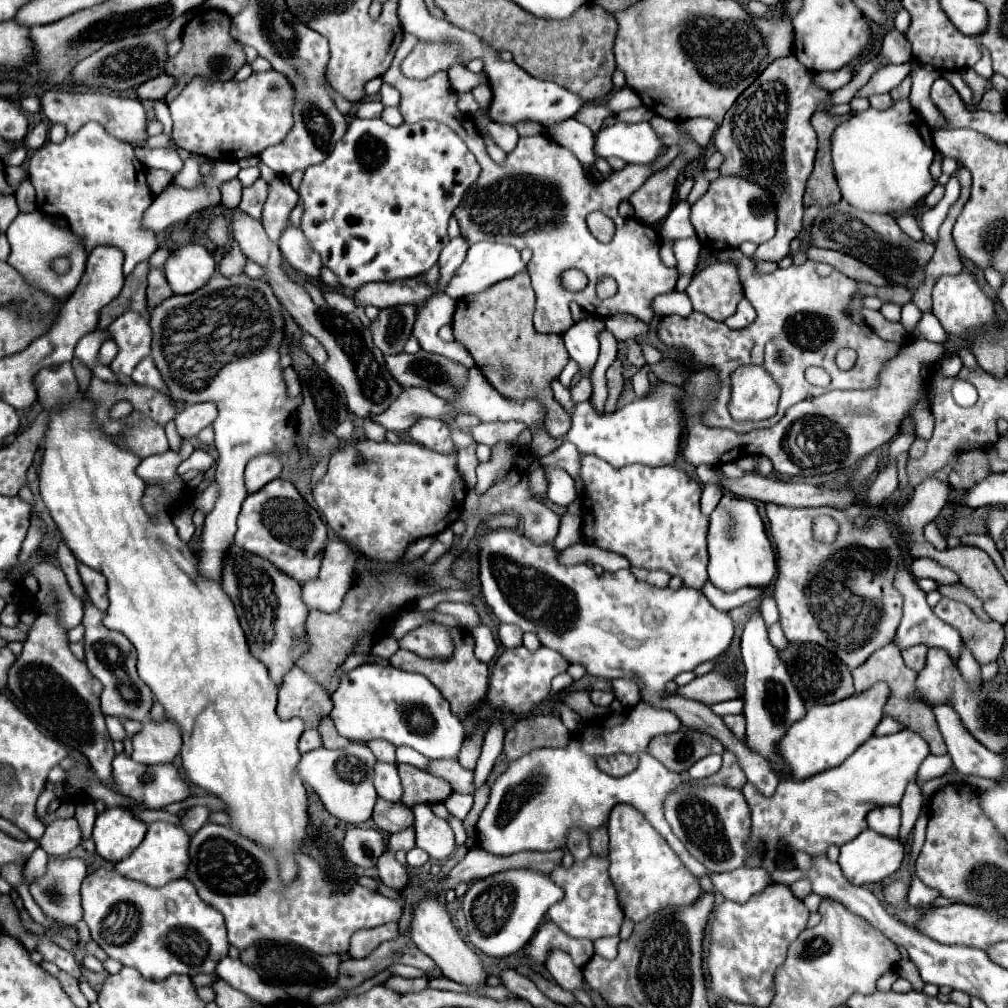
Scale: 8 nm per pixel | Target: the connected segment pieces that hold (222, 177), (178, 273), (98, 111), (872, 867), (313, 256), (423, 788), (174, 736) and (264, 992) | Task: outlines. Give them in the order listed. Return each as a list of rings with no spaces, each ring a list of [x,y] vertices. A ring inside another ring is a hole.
[[[214,162],[214,172],[204,178],[204,186],[198,188],[198,192],[186,192],[184,188],[180,188],[176,184],[168,184],[164,188],[164,192],[160,196],[156,196],[152,206],[146,210],[146,214],[144,214],[144,228],[148,228],[154,234],[158,234],[158,232],[162,232],[162,230],[166,230],[166,228],[170,228],[170,226],[174,226],[178,222],[186,222],[192,214],[200,212],[202,208],[208,208],[210,204],[212,206],[220,204],[220,190],[218,190],[220,184],[226,182],[226,180],[236,178],[238,172],[240,172],[240,166],[236,162]]]
[[[188,242],[170,252],[164,274],[174,294],[190,294],[202,288],[216,270],[214,256],[196,242]]]
[[[52,88],[48,90],[42,98],[42,112],[52,124],[62,124],[66,126],[66,132],[78,132],[84,124],[88,122],[98,122],[104,126],[104,130],[118,140],[144,140],[146,134],[146,116],[144,108],[138,100],[130,98],[120,98],[120,96],[110,96],[102,94],[96,90],[68,90],[68,88]]]
[[[864,830],[860,836],[856,836],[854,840],[846,842],[844,846],[840,846],[840,858],[838,858],[838,864],[846,876],[846,880],[850,884],[856,884],[856,886],[864,886],[864,884],[872,884],[872,882],[880,882],[884,880],[886,876],[894,874],[900,864],[902,864],[902,858],[904,858],[906,850],[904,846],[900,844],[900,840],[894,840],[894,838],[886,838],[886,836],[880,836],[872,830]]]
[[[288,222],[288,226],[284,228],[284,232],[280,234],[278,240],[278,248],[284,256],[284,260],[298,270],[300,274],[308,276],[308,278],[318,278],[320,276],[320,256],[314,252],[314,248],[308,244],[302,226],[292,226]]]
[[[398,764],[398,774],[404,786],[404,800],[402,804],[412,806],[416,802],[426,802],[426,804],[434,804],[434,802],[442,802],[450,792],[450,784],[446,784],[446,780],[432,776],[430,772],[418,770],[410,764]]]
[[[164,716],[162,722],[146,720],[142,730],[132,736],[132,758],[142,764],[162,764],[172,762],[180,752],[182,732],[176,722]]]
[[[226,956],[224,960],[218,962],[216,974],[222,980],[226,980],[232,988],[244,992],[246,996],[250,996],[252,1000],[256,1000],[260,1004],[268,1006],[268,1004],[288,998],[288,994],[282,988],[268,986],[266,982],[260,980],[260,976],[256,976],[256,972],[252,972],[252,968],[244,966],[240,960],[232,960],[230,956]]]

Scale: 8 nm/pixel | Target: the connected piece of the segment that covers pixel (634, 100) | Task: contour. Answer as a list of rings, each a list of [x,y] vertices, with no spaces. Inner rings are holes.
[[[624,86],[622,90],[616,90],[612,94],[612,98],[608,98],[608,108],[612,112],[622,112],[622,110],[630,110],[630,108],[638,108],[642,106],[642,100],[640,96],[630,88],[630,86]]]

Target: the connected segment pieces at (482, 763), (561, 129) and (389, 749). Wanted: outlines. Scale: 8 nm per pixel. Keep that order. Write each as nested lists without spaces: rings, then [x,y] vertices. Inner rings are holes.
[[[502,724],[490,726],[490,730],[486,732],[486,738],[484,738],[482,754],[480,754],[478,764],[474,768],[474,788],[476,790],[486,782],[486,778],[488,778],[488,774],[490,774],[496,758],[500,756],[500,752],[502,752],[502,740],[504,740],[504,728],[502,728]]]
[[[570,118],[570,120],[564,120],[560,124],[548,126],[548,132],[552,134],[552,138],[556,138],[558,144],[562,144],[564,148],[570,148],[576,154],[576,158],[580,160],[584,172],[588,176],[592,176],[590,178],[592,182],[602,182],[604,180],[602,174],[596,168],[596,156],[592,152],[594,134],[588,126],[584,126],[578,120]]]
[[[370,740],[368,742],[372,754],[376,756],[376,760],[386,762],[386,764],[396,764],[396,748],[392,744],[388,744],[386,740]]]

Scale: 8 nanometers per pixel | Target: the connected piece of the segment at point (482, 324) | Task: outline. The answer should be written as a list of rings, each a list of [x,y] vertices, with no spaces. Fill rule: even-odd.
[[[516,274],[514,278],[492,284],[476,296],[464,296],[456,304],[454,312],[454,336],[474,356],[480,372],[488,382],[506,398],[528,398],[538,396],[548,410],[546,428],[550,436],[564,436],[570,428],[570,416],[552,396],[552,382],[562,374],[570,356],[566,352],[562,335],[536,334],[532,326],[534,314],[534,290],[530,276]]]

